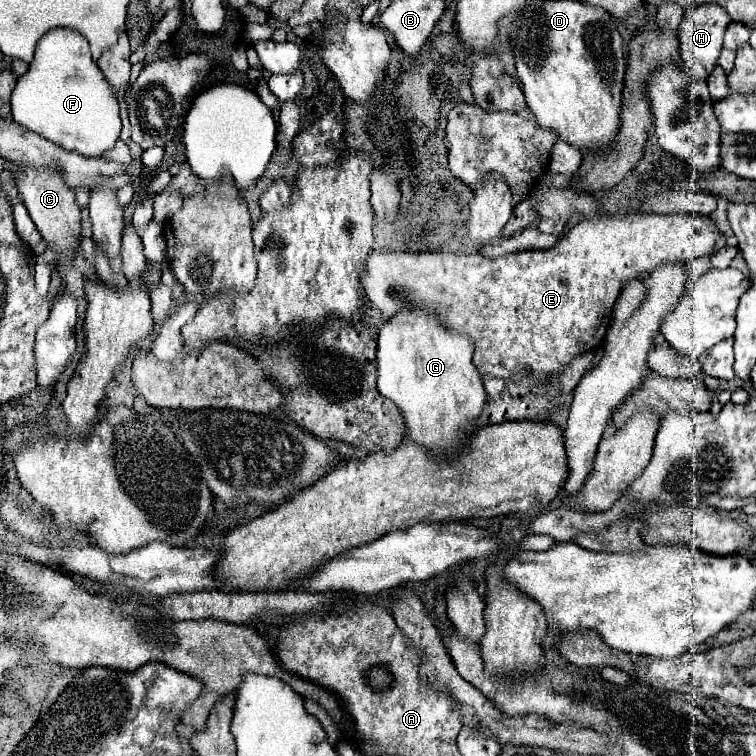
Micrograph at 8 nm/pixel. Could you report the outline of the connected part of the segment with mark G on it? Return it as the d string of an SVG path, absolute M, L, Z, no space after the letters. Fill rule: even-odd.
M420 308L398 312L378 332L378 392L400 408L408 436L438 456L450 454L466 440L486 402L472 354L474 344L466 334L450 332L438 316Z

